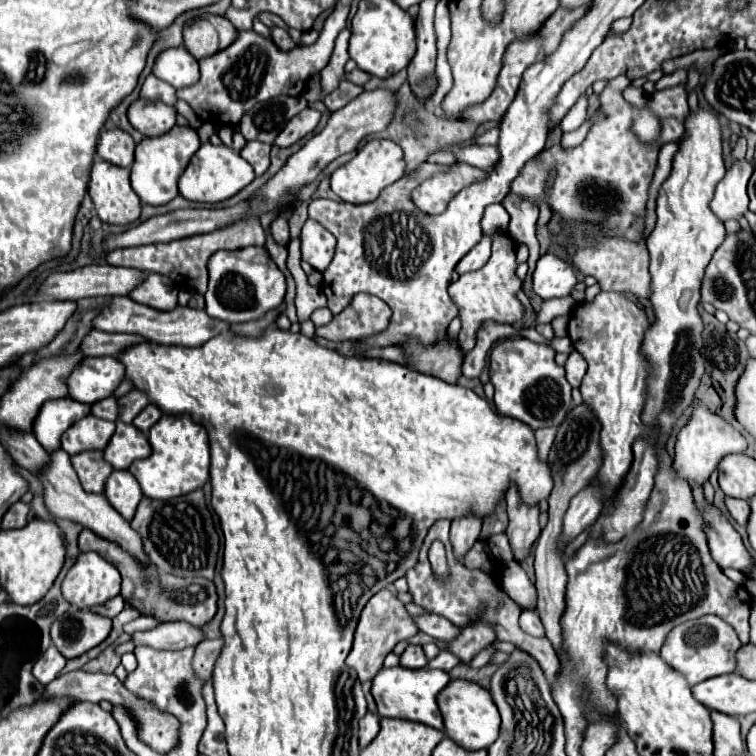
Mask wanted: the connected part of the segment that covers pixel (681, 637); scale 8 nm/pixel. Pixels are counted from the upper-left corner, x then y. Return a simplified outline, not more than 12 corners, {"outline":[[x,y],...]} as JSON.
{"outline":[[716,615],[674,627],[660,655],[690,685],[732,673],[742,643]]}

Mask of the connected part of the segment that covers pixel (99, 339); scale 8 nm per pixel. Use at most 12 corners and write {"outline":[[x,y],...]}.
{"outline":[[90,331],[80,343],[84,357],[116,357],[138,335]]}

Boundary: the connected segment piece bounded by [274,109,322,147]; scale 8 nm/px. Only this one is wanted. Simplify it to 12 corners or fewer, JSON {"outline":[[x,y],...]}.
{"outline":[[304,109],[280,131],[274,145],[290,147],[312,133],[320,121],[316,109]]}

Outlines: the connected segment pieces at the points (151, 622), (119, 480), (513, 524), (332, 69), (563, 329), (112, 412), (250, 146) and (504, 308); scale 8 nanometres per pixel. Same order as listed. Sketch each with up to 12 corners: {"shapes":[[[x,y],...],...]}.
{"shapes":[[[138,617],[124,625],[128,635],[148,631],[158,625],[156,619]],[[112,471],[104,495],[126,521],[144,497],[130,471]],[[514,485],[506,491],[506,535],[522,563],[540,535],[540,509],[526,505]],[[344,29],[336,39],[328,67],[320,71],[320,101],[338,87],[344,65],[350,59]],[[569,316],[552,320],[551,325],[556,337],[568,335]],[[116,399],[90,405],[90,415],[116,421]],[[248,141],[240,155],[262,175],[270,167],[270,145]],[[494,235],[492,257],[451,283],[464,353],[486,321],[516,323],[516,247]]]}

